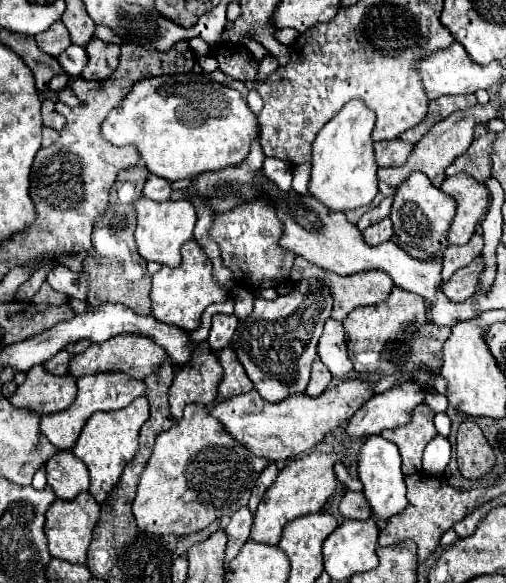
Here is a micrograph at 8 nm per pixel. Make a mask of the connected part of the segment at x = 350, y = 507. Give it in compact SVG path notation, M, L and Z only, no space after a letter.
M346 491L338 509L342 517L348 517L348 519L368 519L372 515L370 505L362 491Z

